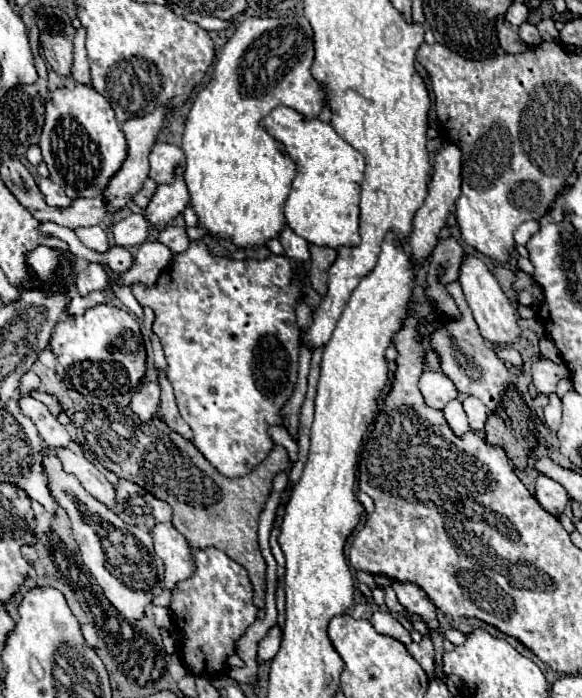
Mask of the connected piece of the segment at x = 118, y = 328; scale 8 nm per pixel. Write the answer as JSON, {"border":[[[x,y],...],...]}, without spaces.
{"border":[[[98,304],[82,316],[68,316],[54,326],[50,338],[58,358],[56,374],[60,380],[84,396],[116,396],[132,392],[146,374],[146,348],[138,322],[126,310],[112,304]]]}

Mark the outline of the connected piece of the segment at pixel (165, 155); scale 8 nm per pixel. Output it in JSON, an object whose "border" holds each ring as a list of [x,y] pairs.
{"border":[[[158,142],[150,152],[150,178],[158,184],[172,184],[176,180],[176,166],[184,162],[184,154],[178,146]]]}

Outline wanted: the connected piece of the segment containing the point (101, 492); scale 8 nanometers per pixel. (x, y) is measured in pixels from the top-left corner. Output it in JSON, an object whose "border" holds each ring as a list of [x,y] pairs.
{"border":[[[56,448],[58,458],[64,464],[64,470],[74,474],[80,484],[100,502],[104,502],[108,508],[116,510],[116,492],[112,484],[106,480],[106,476],[80,452],[68,450],[68,448]]]}

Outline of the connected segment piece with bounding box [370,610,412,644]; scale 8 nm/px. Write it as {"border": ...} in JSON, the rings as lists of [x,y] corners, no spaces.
{"border":[[[376,610],[374,616],[370,618],[370,622],[372,622],[372,626],[376,628],[376,632],[380,632],[380,634],[384,634],[384,636],[392,636],[392,638],[400,640],[402,644],[410,644],[410,642],[412,642],[408,630],[406,630],[406,628],[396,620],[396,616],[390,614],[390,612]]]}

